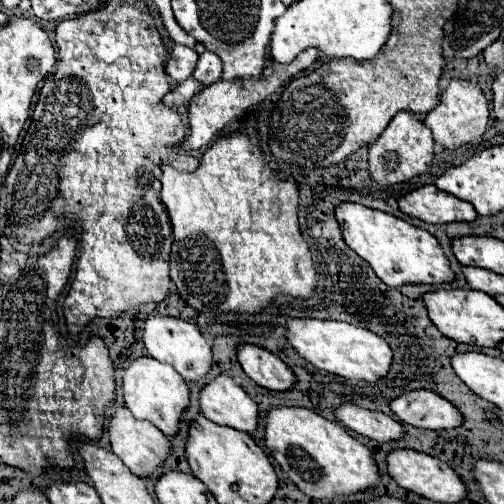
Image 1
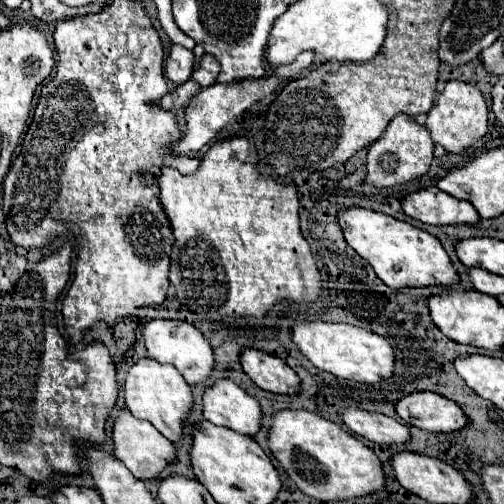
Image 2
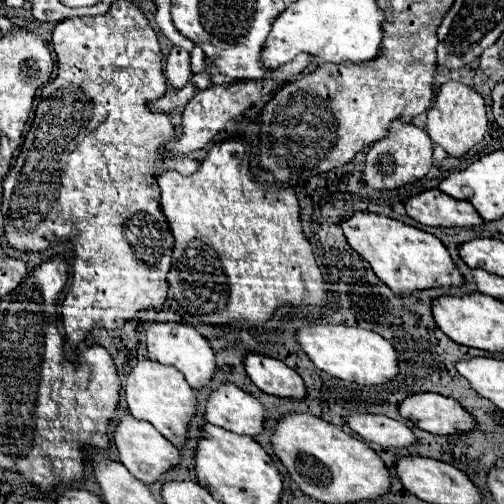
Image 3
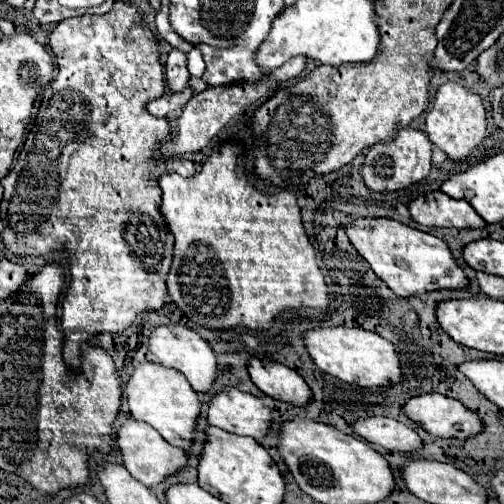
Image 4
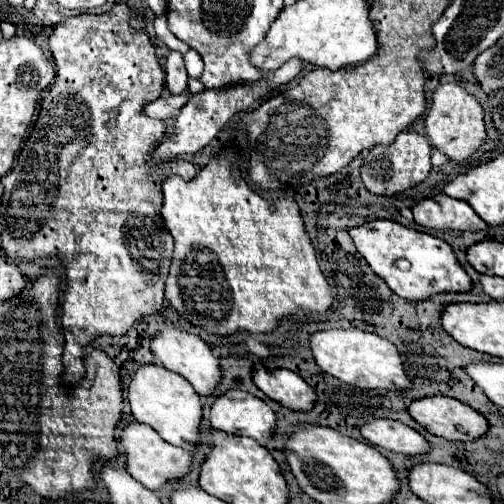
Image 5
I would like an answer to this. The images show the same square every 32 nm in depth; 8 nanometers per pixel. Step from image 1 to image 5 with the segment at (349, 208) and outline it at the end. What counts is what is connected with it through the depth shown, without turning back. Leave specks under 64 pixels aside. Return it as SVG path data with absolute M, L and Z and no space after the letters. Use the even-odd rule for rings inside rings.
M392 220L364 222L348 228L348 234L370 268L390 286L390 290L406 300L422 300L438 292L468 292L472 288L470 276L458 264L452 248L448 248L448 244L444 244L444 240L436 236L406 228ZM400 260L406 260L410 268L400 270L396 266Z

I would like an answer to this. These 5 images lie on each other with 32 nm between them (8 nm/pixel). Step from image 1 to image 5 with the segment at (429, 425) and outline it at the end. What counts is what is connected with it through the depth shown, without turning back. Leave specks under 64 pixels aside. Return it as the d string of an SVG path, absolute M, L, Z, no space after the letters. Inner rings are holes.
M424 396L412 400L408 414L422 424L430 434L446 440L474 440L488 428L484 416L448 396Z

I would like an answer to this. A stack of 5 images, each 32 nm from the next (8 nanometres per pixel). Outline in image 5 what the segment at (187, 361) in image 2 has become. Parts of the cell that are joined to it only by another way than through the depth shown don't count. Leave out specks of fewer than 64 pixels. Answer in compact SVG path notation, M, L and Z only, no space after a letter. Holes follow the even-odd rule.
M170 326L170 328L164 328L160 330L158 334L154 334L152 342L150 342L150 350L154 354L154 358L168 370L174 370L178 374L182 374L190 384L192 388L202 394L202 396L208 396L212 394L214 386L218 384L220 380L220 366L218 366L218 360L214 358L210 346L196 334L192 332L186 332L182 330L180 326Z

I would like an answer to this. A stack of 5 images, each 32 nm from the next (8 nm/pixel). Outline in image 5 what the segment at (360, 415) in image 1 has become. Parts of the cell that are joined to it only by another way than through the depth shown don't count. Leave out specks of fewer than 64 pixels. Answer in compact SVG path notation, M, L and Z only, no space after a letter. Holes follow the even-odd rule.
M372 418L366 424L360 424L358 430L370 444L382 446L392 452L414 456L428 450L428 442L416 430L396 420Z

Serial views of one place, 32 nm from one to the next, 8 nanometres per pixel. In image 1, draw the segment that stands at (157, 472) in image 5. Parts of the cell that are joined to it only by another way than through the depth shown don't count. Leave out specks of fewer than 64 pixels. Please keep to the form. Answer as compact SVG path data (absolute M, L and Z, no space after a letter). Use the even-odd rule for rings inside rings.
M126 406L116 408L114 416L110 416L110 424L108 424L108 436L110 436L110 448L112 452L136 474L136 476L148 476L152 474L158 466L162 466L164 458L168 456L170 444L168 438L148 420L138 420L132 416L132 412L128 412Z

